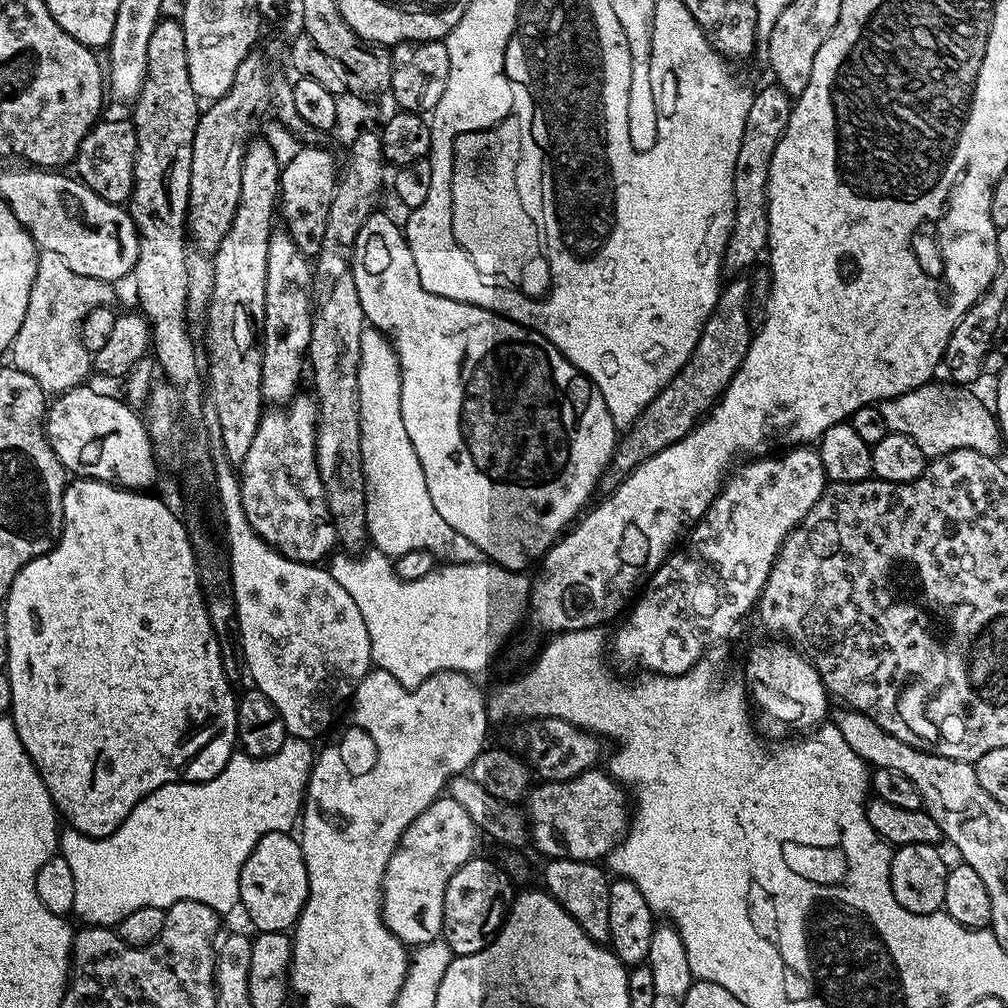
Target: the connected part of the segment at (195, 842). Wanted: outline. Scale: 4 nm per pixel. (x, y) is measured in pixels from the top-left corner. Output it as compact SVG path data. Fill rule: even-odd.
M289 738L278 754L266 758L247 756L235 751L226 766L214 778L199 782L177 782L154 790L109 836L83 836L65 827L58 836L58 852L66 858L70 874L74 874L74 906L72 912L88 926L116 926L126 914L142 910L142 906L158 906L167 910L179 900L193 900L210 906L217 914L225 914L240 903L240 875L250 850L271 832L291 833L302 815L304 788L312 773L314 748L307 740Z

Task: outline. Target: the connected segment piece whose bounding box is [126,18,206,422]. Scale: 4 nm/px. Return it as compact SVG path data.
M162 18L154 26L154 34L150 34L150 43L146 50L146 78L142 82L142 90L139 96L134 101L134 107L136 109L130 113L130 119L133 126L136 127L136 133L138 134L138 150L136 151L136 157L134 158L134 186L132 187L132 198L128 201L126 207L129 212L132 213L132 221L134 226L138 230L140 235L140 245L138 246L138 262L132 268L132 274L130 277L131 283L136 283L136 300L139 311L142 313L145 320L148 321L148 329L152 332L152 342L150 345L151 355L154 357L155 363L164 371L163 379L176 391L178 398L180 399L180 411L185 417L188 416L194 422L200 422L202 420L203 406L206 401L206 388L202 377L202 364L196 361L196 344L192 341L192 336L188 333L188 323L190 323L190 317L188 315L188 253L189 251L184 248L184 240L186 244L186 229L188 227L188 195L190 194L190 162L192 161L192 155L194 154L194 130L198 126L200 121L200 114L202 111L201 101L194 94L194 86L190 86L190 66L188 65L188 59L186 58L186 34L184 33L184 25L179 19L168 20L168 18Z

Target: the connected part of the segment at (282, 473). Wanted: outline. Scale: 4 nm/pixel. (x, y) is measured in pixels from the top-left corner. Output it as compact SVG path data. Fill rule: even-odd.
M297 394L287 404L265 411L260 418L258 434L254 434L254 442L250 442L250 450L238 466L242 508L250 526L274 551L306 564L323 561L323 556L327 557L333 551L331 548L335 549L338 544L338 533L328 512L326 494L316 465L317 423L318 409L311 395Z

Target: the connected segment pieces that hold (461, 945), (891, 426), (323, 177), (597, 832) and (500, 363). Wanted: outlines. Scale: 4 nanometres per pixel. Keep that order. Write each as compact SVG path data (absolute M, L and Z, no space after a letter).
M480 859L465 862L446 886L442 939L450 946L453 957L478 954L478 950L491 944L510 911L513 885L507 871L499 863Z
M936 383L923 384L879 405L889 433L897 432L910 438L927 458L945 456L954 450L978 450L987 456L999 457L1002 437L995 411L989 405L987 408L967 387L943 388Z
M300 148L289 160L283 161L278 212L282 218L284 215L286 231L294 238L298 250L302 250L302 254L309 258L315 257L322 246L337 177L338 160L336 164L335 158L324 148Z
M589 770L572 780L540 782L526 797L531 843L544 858L600 862L624 839L630 823L630 797L607 771Z
M381 210L374 211L366 218L358 232L353 246L352 272L365 321L384 333L396 349L402 378L402 423L406 426L406 434L410 434L410 442L414 445L414 454L418 454L418 462L422 462L422 474L426 474L426 490L430 490L434 510L438 510L438 514L442 514L442 518L446 518L446 522L450 522L450 526L458 534L462 534L462 538L470 538L470 542L474 542L474 546L478 546L481 554L491 563L501 564L512 572L527 569L527 564L531 560L539 561L556 543L561 533L585 511L589 503L587 500L591 498L592 491L597 491L603 472L611 462L618 441L618 426L613 422L610 410L606 410L602 394L551 342L542 338L542 334L515 324L508 317L482 306L430 294L430 290L426 290L418 278L418 266L414 266L414 254L410 254L410 246L401 225L395 224Z

